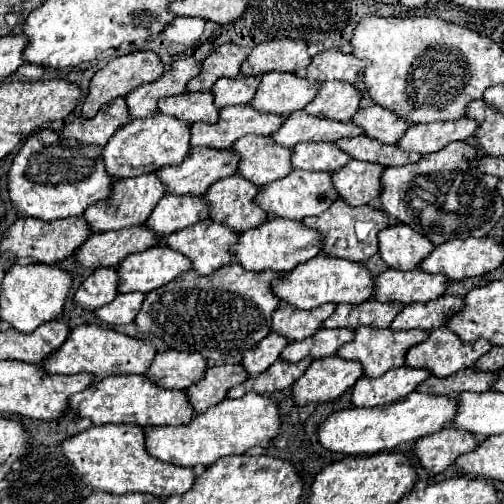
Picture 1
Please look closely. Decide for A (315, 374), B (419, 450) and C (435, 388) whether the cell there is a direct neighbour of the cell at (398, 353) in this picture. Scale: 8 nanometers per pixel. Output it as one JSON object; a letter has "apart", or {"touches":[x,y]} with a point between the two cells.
{"A":{"touches":[351,360]},"B":"apart","C":"apart"}

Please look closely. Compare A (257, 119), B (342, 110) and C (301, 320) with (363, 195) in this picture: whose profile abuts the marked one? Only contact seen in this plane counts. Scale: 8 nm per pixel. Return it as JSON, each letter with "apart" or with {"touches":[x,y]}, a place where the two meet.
{"A":"apart","B":"apart","C":"apart"}

